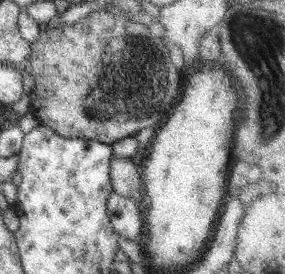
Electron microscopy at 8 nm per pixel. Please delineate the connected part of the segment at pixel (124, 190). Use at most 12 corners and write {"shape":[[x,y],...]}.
{"shape":[[113,157],[113,192],[136,200],[142,212],[141,169],[131,158]]}

